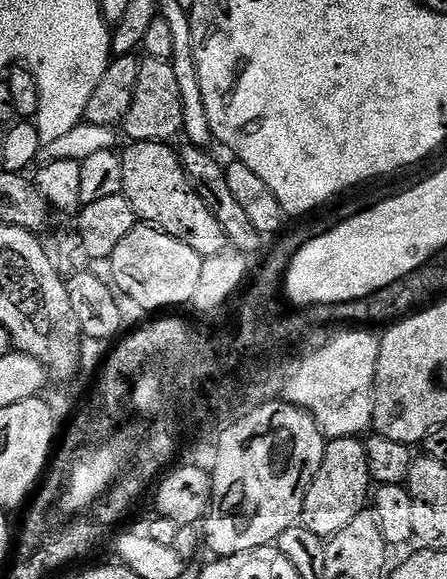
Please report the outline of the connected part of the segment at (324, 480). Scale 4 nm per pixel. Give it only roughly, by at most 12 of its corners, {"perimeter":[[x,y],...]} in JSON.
{"perimeter":[[334,437],[304,492],[304,528],[334,536],[369,504],[360,437]]}

